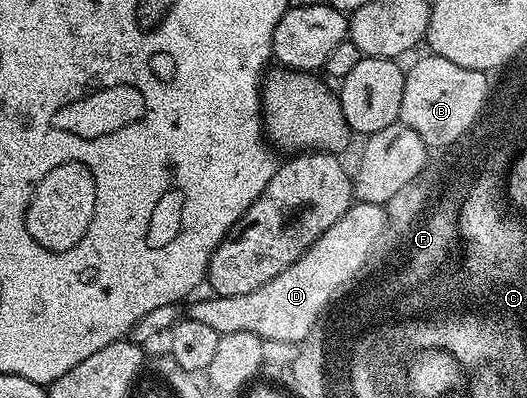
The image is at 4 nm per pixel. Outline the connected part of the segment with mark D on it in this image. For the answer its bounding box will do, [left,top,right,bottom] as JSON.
[188,201,385,344]

